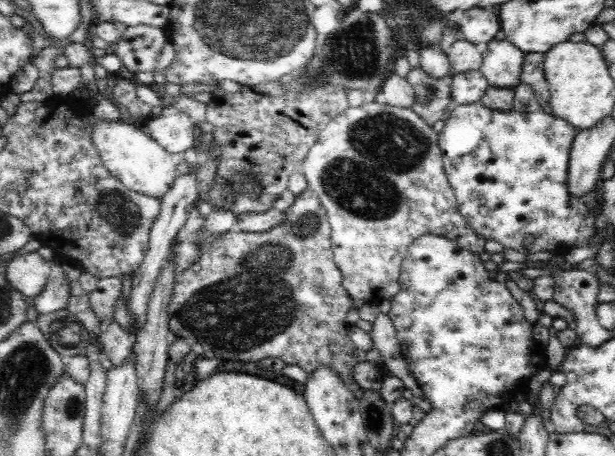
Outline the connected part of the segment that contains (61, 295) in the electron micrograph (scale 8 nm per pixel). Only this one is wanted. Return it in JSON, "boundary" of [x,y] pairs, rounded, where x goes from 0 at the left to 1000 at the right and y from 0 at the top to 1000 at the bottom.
{"boundary":[[[83,575],[83,601],[72,636],[55,654],[62,689],[81,689],[109,673],[111,656],[115,651],[109,614],[101,594],[101,579]]]}

